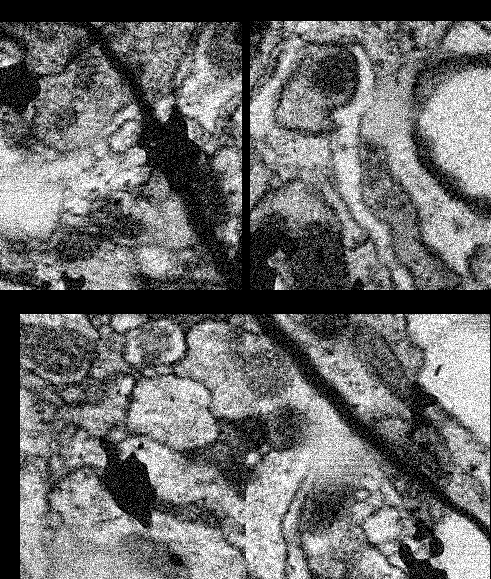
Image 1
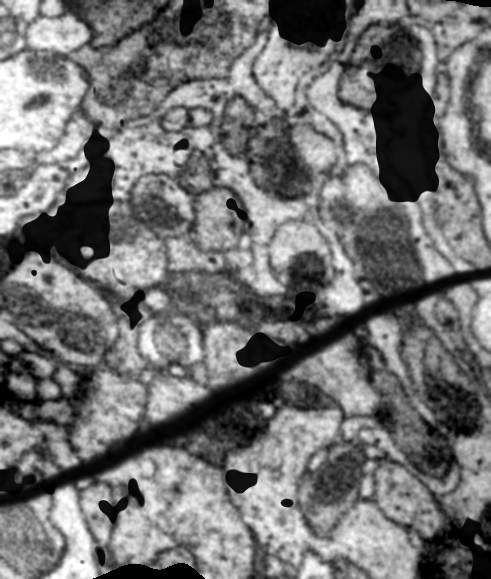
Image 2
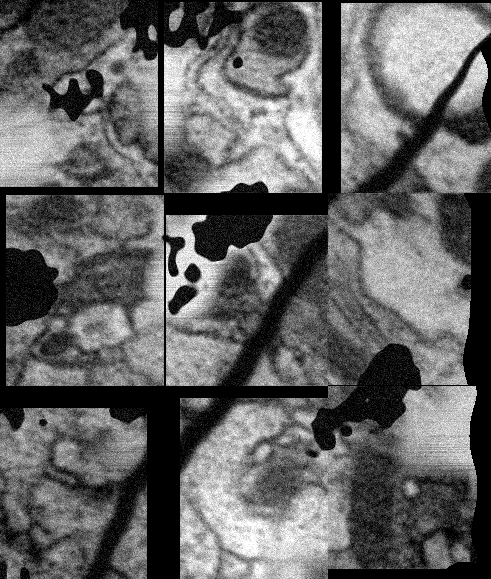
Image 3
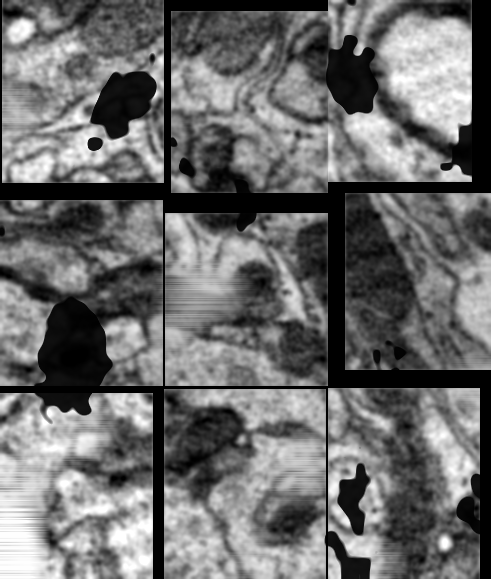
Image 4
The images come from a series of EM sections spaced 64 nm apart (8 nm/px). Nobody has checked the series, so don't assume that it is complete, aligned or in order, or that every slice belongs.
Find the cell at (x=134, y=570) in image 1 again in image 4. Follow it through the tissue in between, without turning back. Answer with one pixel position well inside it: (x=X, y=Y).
(x=168, y=534)

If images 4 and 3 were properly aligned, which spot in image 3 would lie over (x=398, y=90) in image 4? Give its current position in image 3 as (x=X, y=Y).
(x=394, y=80)

